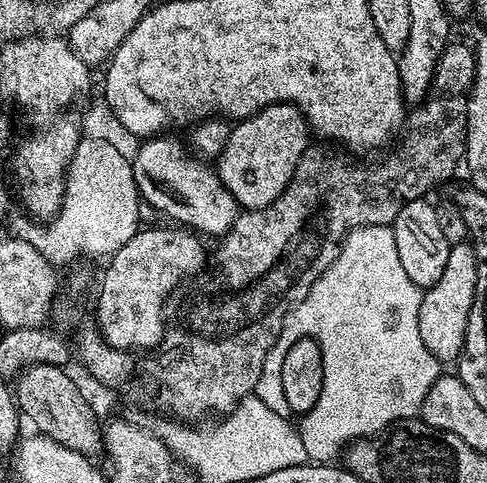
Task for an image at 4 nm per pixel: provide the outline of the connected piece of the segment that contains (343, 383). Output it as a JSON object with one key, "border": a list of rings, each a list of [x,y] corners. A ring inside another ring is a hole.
{"border":[[[365,224],[362,228],[353,229],[345,237],[335,262],[331,262],[329,269],[313,283],[308,294],[285,315],[283,326],[275,338],[275,346],[271,346],[271,350],[267,350],[267,358],[263,362],[263,374],[259,374],[259,382],[255,382],[253,390],[264,404],[276,405],[283,394],[283,382],[281,381],[283,354],[287,354],[287,350],[291,350],[291,346],[300,340],[308,338],[316,342],[323,354],[323,391],[319,393],[319,402],[315,402],[315,406],[311,406],[311,410],[300,417],[301,424],[299,420],[303,450],[307,450],[310,461],[336,461],[350,442],[363,440],[366,436],[373,436],[377,432],[388,428],[391,424],[416,417],[420,413],[423,398],[427,398],[427,390],[431,390],[431,386],[443,372],[442,361],[437,360],[431,354],[431,350],[427,350],[427,346],[423,346],[423,338],[419,338],[419,306],[421,305],[422,295],[422,289],[417,288],[415,282],[411,282],[411,278],[407,278],[407,273],[403,270],[403,262],[399,262],[399,249],[395,247],[395,234],[392,227],[388,224]]]}

